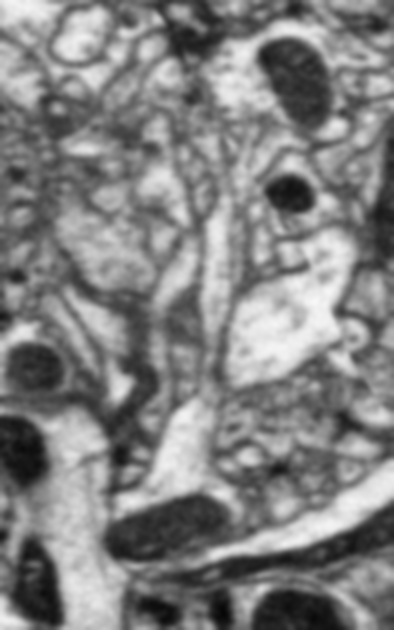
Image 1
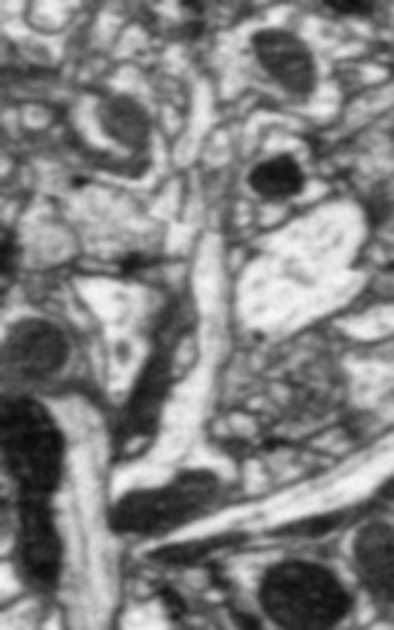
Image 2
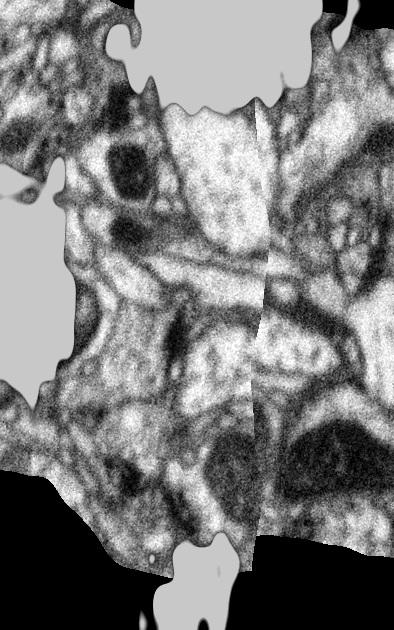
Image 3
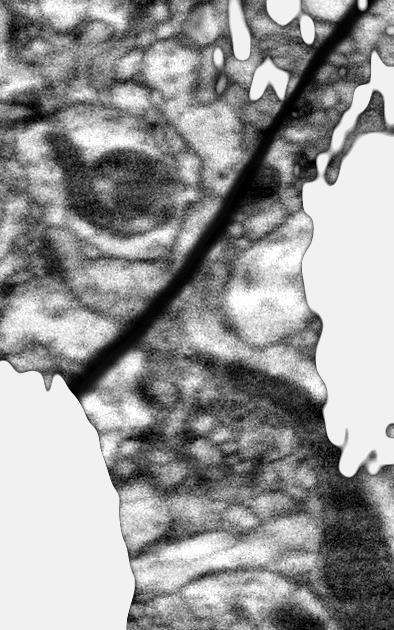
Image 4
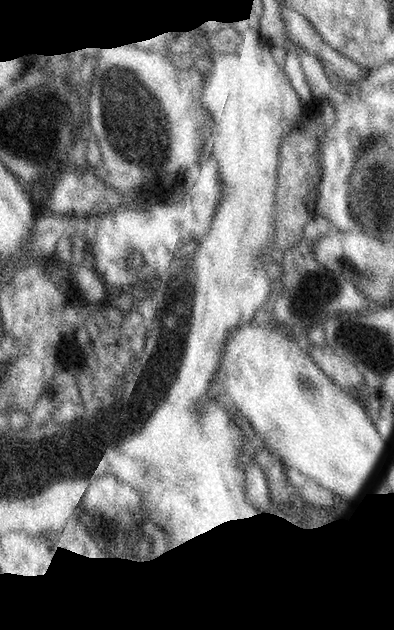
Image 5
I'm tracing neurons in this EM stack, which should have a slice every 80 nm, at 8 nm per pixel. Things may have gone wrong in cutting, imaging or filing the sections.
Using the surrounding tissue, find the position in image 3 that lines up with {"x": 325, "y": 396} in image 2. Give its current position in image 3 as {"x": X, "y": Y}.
{"x": 350, "y": 162}

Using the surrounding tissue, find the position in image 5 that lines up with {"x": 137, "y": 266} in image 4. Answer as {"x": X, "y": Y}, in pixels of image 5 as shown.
{"x": 310, "y": 194}

